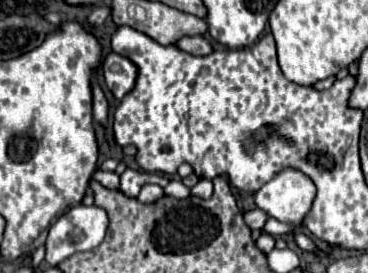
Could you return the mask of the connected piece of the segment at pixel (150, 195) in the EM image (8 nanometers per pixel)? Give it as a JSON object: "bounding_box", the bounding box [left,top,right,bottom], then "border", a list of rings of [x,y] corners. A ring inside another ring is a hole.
{"bounding_box":[138,185,164,203],"border":[[[144,185],[142,191],[140,191],[140,195],[138,195],[138,201],[140,203],[154,203],[162,195],[164,195],[164,189],[160,185]]]}

